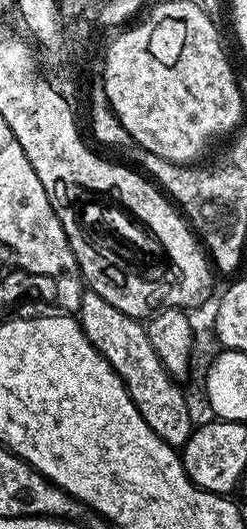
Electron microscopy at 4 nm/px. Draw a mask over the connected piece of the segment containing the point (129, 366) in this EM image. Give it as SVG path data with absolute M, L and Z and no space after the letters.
M89 291L83 292L82 301L76 306L76 320L81 325L84 335L100 351L104 359L120 375L130 393L132 403L136 403L136 411L156 431L156 435L164 443L175 447L185 445L186 440L194 434L196 420L190 414L190 405L186 402L186 393L179 382L167 373L164 363L160 363L160 355L152 347L146 334L146 325L137 317L124 315L124 311L116 311L112 303L100 299L100 295Z

